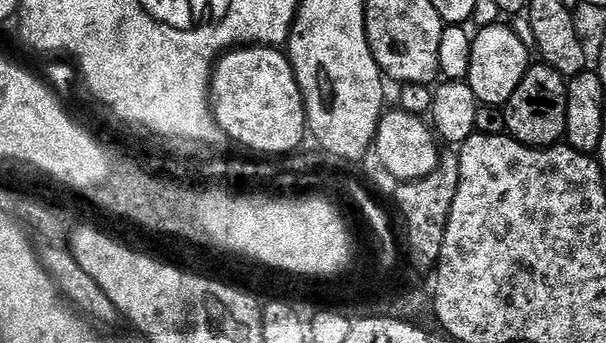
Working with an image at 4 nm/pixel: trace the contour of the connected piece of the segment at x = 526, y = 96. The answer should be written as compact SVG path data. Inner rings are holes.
M536 62L529 67L518 90L503 105L506 114L507 135L529 148L546 149L559 145L565 139L566 130L566 90L568 80L549 64Z

